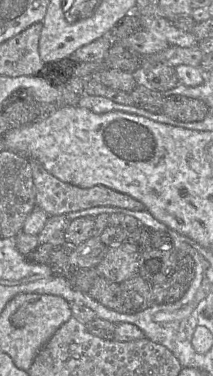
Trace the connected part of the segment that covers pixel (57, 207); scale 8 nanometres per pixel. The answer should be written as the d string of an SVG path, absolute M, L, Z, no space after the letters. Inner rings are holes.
M28 160L31 166L32 178L35 186L35 205L46 212L48 216L66 215L70 212L98 206L117 206L129 210L145 210L143 203L129 195L120 193L103 185L96 185L90 188L80 188L65 183L48 173L37 160Z

